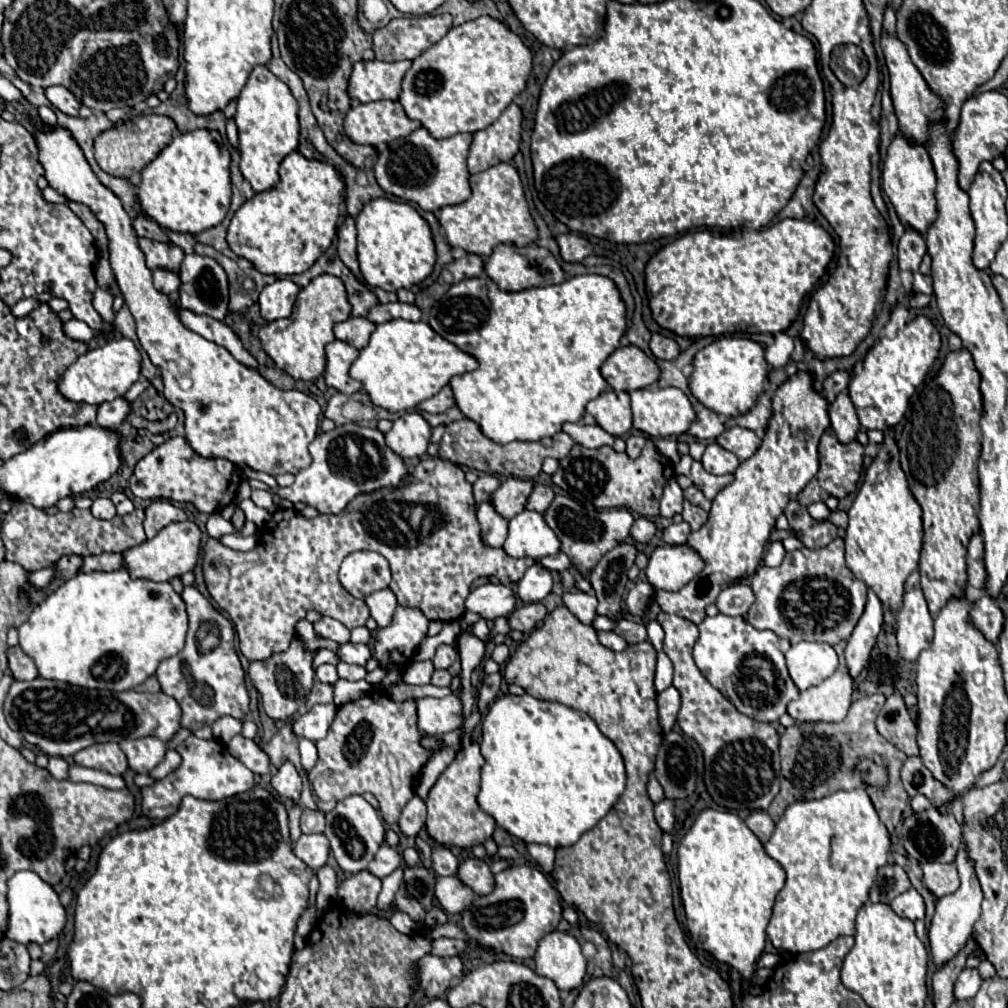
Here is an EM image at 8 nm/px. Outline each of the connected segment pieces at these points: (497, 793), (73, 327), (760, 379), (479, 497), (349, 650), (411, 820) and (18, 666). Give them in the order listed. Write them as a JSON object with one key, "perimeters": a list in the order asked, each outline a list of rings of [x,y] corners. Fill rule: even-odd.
{"perimeters":[[[[504,694],[502,698],[498,698],[484,722],[482,722],[482,742],[480,742],[480,752],[486,760],[486,764],[482,766],[482,784],[480,784],[480,792],[478,792],[478,806],[490,814],[496,824],[500,828],[504,828],[506,832],[510,832],[516,838],[522,838],[526,844],[546,844],[550,848],[562,848],[562,846],[572,846],[580,840],[580,836],[588,830],[592,830],[600,818],[604,818],[604,814],[614,806],[614,802],[620,798],[620,794],[624,792],[624,782],[626,782],[626,772],[624,772],[624,760],[620,756],[620,752],[616,750],[616,746],[598,730],[596,722],[584,714],[584,712],[576,712],[572,708],[566,708],[564,704],[558,702],[546,702],[546,700],[538,700],[532,698],[530,694],[522,694],[522,696],[514,696],[514,694]]],[[[75,318],[64,324],[64,333],[75,340],[92,340],[99,335],[96,330],[91,329],[86,323]]],[[[738,336],[716,338],[712,344],[702,348],[694,358],[694,372],[690,376],[692,394],[710,410],[724,416],[740,416],[748,412],[764,390],[768,376],[768,362],[764,358],[764,346]]],[[[480,474],[478,480],[474,482],[474,498],[476,502],[484,502],[490,500],[490,496],[496,492],[496,488],[500,486],[500,480],[492,474]]],[[[346,642],[340,646],[338,650],[338,656],[348,662],[348,664],[360,664],[360,666],[366,666],[366,662],[372,658],[372,652],[366,644],[352,644],[352,642]]],[[[414,794],[414,798],[402,810],[402,816],[398,822],[400,832],[404,836],[414,838],[424,828],[424,822],[426,822],[426,804],[418,794]]],[[[10,646],[8,648],[8,666],[10,666],[10,672],[16,680],[38,678],[38,670],[36,670],[32,658],[20,646]]]]}

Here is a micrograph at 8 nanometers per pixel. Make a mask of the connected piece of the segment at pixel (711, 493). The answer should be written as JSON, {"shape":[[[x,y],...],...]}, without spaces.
{"shape":[[[692,462],[690,478],[692,478],[694,486],[700,488],[708,500],[712,500],[724,486],[728,486],[728,484],[734,480],[732,474],[724,474],[724,476],[708,474],[708,472],[702,468],[702,462]]]}

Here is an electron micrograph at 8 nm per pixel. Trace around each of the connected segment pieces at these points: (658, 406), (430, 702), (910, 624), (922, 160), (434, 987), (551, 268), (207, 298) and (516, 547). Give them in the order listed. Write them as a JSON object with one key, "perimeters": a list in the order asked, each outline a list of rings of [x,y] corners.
{"perimeters":[[[[642,388],[630,392],[632,396],[632,412],[634,412],[634,428],[648,434],[650,438],[666,438],[666,436],[680,436],[684,434],[692,420],[696,418],[696,412],[688,400],[688,396],[680,388]]],[[[450,694],[446,698],[420,698],[416,704],[418,728],[424,734],[442,736],[462,724],[462,702],[456,694]]],[[[922,590],[906,592],[904,606],[896,614],[896,638],[898,638],[898,654],[908,662],[916,662],[918,654],[926,650],[932,642],[932,626],[934,618],[928,612],[928,604],[924,600]]],[[[898,134],[888,148],[888,156],[882,172],[882,188],[890,198],[892,206],[896,208],[896,214],[904,226],[910,226],[920,234],[926,234],[926,230],[936,222],[938,218],[938,208],[934,198],[936,176],[926,146],[910,144],[902,134]]],[[[424,956],[420,962],[420,990],[430,996],[442,996],[446,990],[450,990],[450,986],[456,984],[456,980],[460,980],[464,964],[460,958],[452,956],[452,958],[440,958],[440,956]]],[[[498,244],[492,252],[492,256],[486,260],[486,274],[500,286],[500,290],[518,292],[532,286],[552,286],[566,280],[564,270],[560,268],[554,254],[546,248],[540,248],[536,244],[530,246],[514,246],[514,244]]],[[[186,254],[180,264],[180,280],[180,306],[224,320],[228,314],[228,278],[216,260]]],[[[522,510],[510,520],[510,532],[504,550],[514,558],[530,556],[534,560],[560,552],[560,540],[546,524],[544,514]]]]}

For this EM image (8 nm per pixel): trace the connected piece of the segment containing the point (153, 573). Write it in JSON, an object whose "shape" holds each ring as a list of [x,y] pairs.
{"shape":[[[192,520],[170,522],[164,530],[160,530],[160,534],[156,534],[156,538],[146,540],[140,546],[134,546],[132,550],[124,552],[126,568],[132,574],[132,578],[168,582],[174,576],[182,576],[196,566],[198,554],[200,554],[200,540],[202,540],[202,532],[196,526],[196,522],[192,522]]]}

